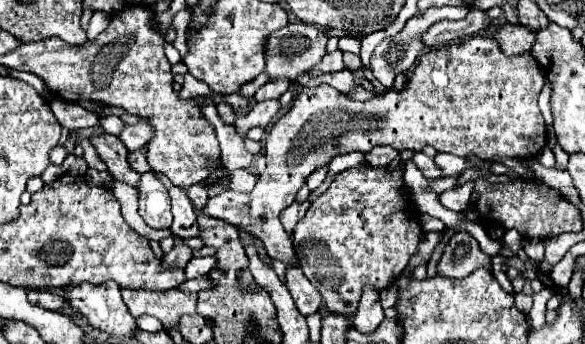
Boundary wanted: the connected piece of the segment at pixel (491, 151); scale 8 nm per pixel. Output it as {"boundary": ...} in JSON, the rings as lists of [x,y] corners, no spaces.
{"boundary":[[[472,36],[462,44],[442,46],[422,54],[420,62],[410,74],[406,90],[390,90],[384,96],[376,96],[368,102],[356,102],[344,94],[338,94],[338,90],[328,84],[320,84],[316,88],[302,86],[292,100],[292,108],[284,116],[280,116],[280,120],[272,126],[264,140],[264,156],[268,166],[260,174],[254,190],[248,194],[226,190],[218,196],[210,196],[200,212],[226,220],[234,226],[244,224],[250,232],[254,232],[256,238],[262,238],[262,244],[266,246],[270,258],[296,264],[292,238],[286,236],[278,216],[286,206],[294,202],[296,192],[304,186],[306,178],[316,168],[326,166],[338,154],[370,152],[374,146],[382,144],[390,144],[396,150],[422,150],[426,144],[430,144],[438,152],[448,152],[454,156],[476,154],[482,160],[494,160],[498,156],[520,160],[536,158],[546,146],[546,122],[538,108],[538,94],[542,86],[544,74],[538,74],[538,70],[530,70],[530,66],[526,66],[526,58],[506,56],[492,38],[484,36]]]}

